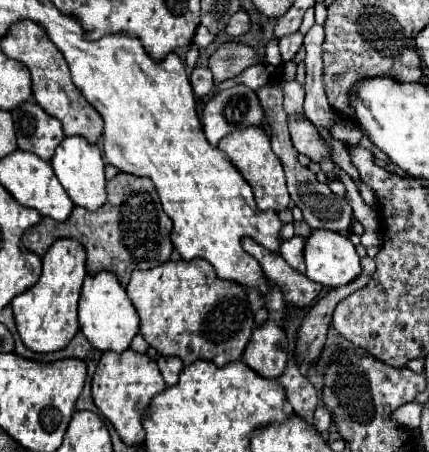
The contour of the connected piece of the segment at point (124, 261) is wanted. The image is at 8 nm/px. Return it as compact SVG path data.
M118 172L118 176L108 182L108 200L102 208L98 208L96 212L88 212L76 206L70 218L64 222L42 218L40 224L26 230L22 242L34 254L44 256L54 240L74 238L82 242L88 252L88 274L98 274L102 270L108 270L122 276L136 268L148 270L160 266L162 262L168 262L174 250L170 242L170 232L172 232L172 220L164 214L154 184L148 178L138 178L132 174Z

